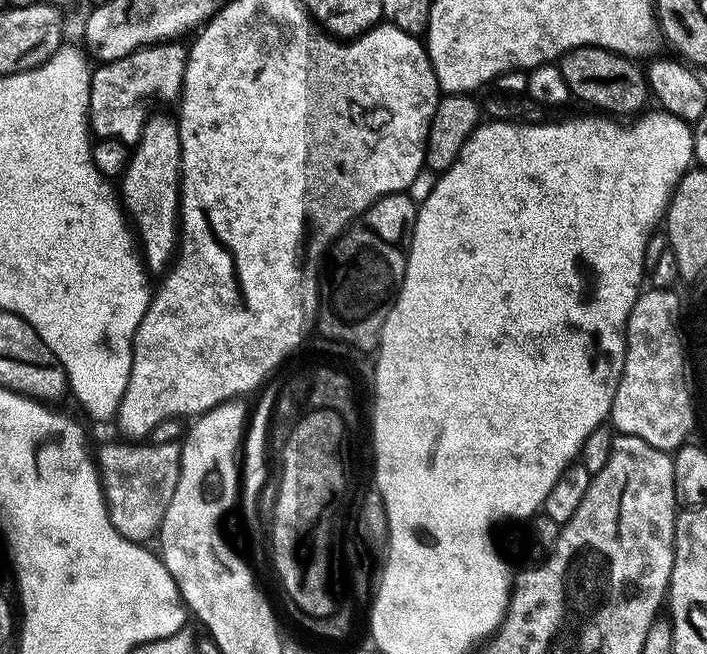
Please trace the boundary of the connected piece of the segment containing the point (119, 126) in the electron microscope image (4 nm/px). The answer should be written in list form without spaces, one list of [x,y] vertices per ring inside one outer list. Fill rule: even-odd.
[[[180,42],[149,44],[126,58],[101,63],[92,73],[88,122],[99,139],[114,138],[134,146],[140,141],[142,126],[153,111],[152,99],[156,92],[164,100],[175,101],[184,85],[185,45]]]

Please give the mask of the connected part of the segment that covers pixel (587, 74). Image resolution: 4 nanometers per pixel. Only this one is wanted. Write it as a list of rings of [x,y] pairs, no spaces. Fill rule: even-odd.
[[[582,45],[571,48],[561,56],[558,67],[562,70],[562,78],[566,78],[566,86],[573,97],[576,96],[584,104],[593,104],[593,109],[604,114],[620,114],[616,112],[639,113],[647,100],[650,100],[650,89],[645,73],[627,56],[619,56],[605,48]]]

